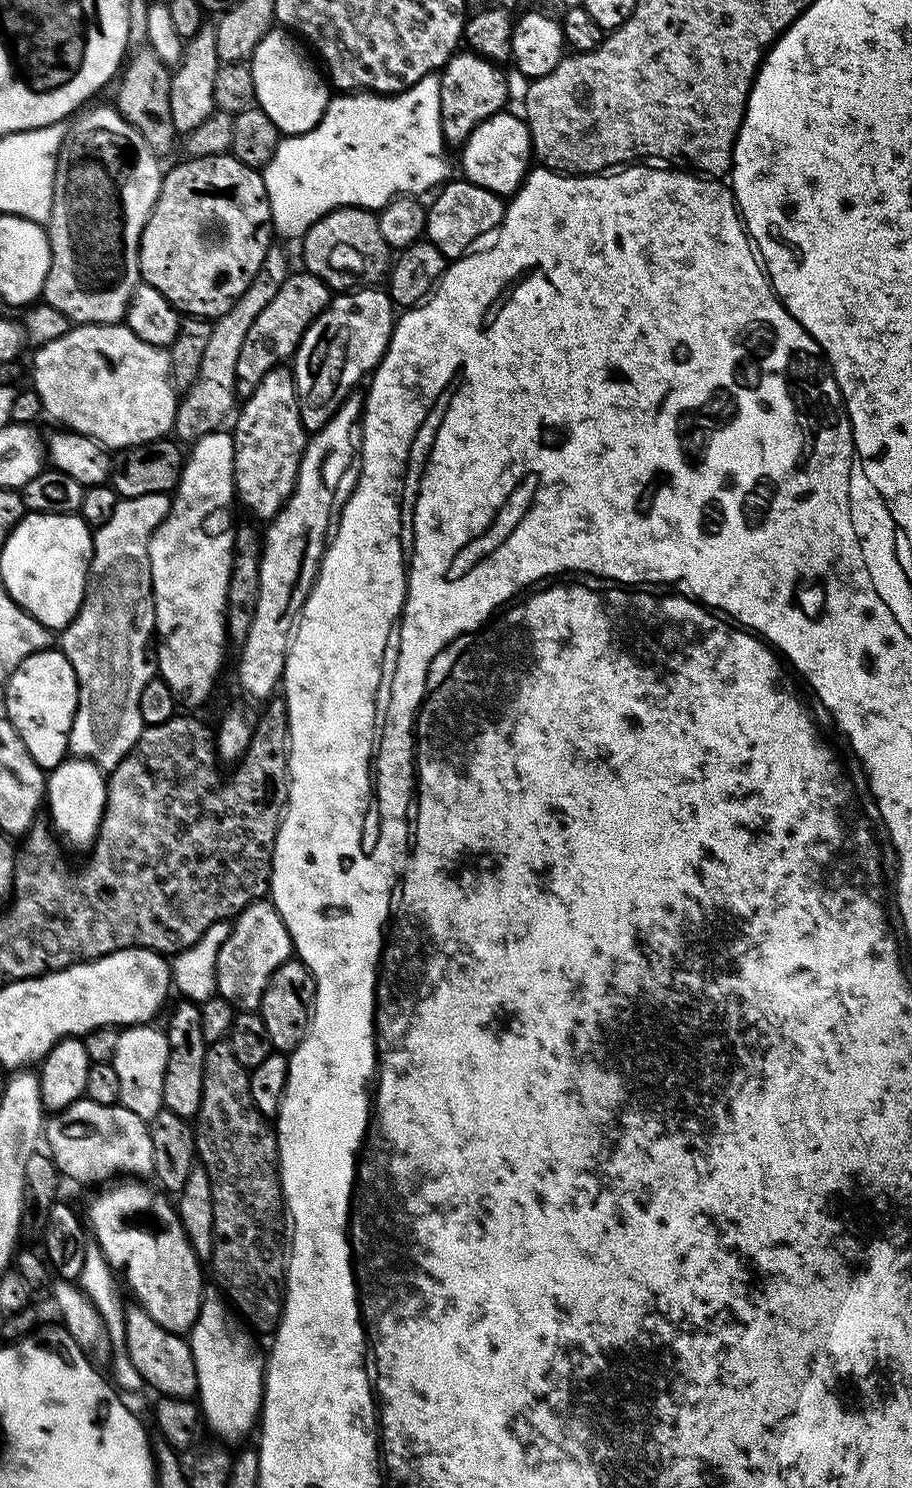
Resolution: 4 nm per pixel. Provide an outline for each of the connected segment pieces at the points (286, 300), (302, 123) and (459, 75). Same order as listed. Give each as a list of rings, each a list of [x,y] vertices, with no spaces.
[[[306,270],[289,273],[286,282],[270,300],[270,305],[258,314],[258,318],[250,326],[250,331],[242,344],[236,372],[236,391],[241,399],[245,400],[253,393],[257,383],[272,367],[287,361],[284,360],[287,357],[289,359],[295,355],[305,330],[327,308],[331,297],[331,289],[317,276],[310,275]]]
[[[284,30],[265,32],[262,42],[258,42],[258,46],[252,51],[250,67],[254,78],[256,104],[267,114],[270,122],[274,122],[281,134],[303,136],[324,117],[330,99],[330,88],[321,69],[316,69],[300,53],[299,46],[291,38],[293,39]]]
[[[464,51],[455,53],[439,73],[441,76],[438,88],[438,127],[442,130],[445,141],[449,145],[457,146],[463,146],[480,123],[503,111],[508,100],[508,82],[501,71],[503,69],[483,56]]]

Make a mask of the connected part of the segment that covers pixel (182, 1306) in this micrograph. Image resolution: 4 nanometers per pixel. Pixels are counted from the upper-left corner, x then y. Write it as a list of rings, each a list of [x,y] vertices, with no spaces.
[[[116,1184],[113,1188],[98,1193],[89,1202],[86,1220],[90,1225],[91,1235],[92,1232],[96,1235],[93,1236],[95,1243],[99,1244],[105,1260],[117,1269],[124,1268],[124,1276],[136,1295],[135,1303],[144,1308],[146,1314],[150,1314],[150,1318],[154,1318],[154,1322],[158,1322],[158,1326],[162,1326],[167,1332],[191,1333],[200,1313],[206,1289],[204,1276],[200,1273],[202,1261],[192,1249],[173,1201],[168,1201],[162,1193],[155,1192],[144,1184]]]

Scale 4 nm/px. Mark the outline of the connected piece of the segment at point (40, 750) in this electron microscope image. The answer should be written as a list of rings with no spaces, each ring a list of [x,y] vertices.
[[[29,651],[3,689],[7,723],[18,730],[26,750],[30,750],[30,758],[34,758],[34,762],[45,770],[61,767],[65,763],[64,755],[70,751],[72,735],[72,715],[68,712],[64,714],[66,661],[63,651],[55,651]]]

